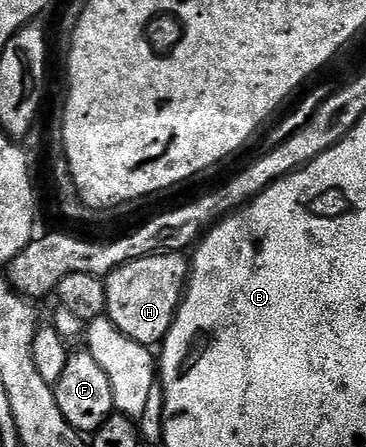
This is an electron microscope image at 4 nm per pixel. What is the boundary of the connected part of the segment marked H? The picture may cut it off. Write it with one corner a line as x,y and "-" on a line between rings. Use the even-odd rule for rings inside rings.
182,253
149,255
140,261
125,263
111,275
105,276
106,313
112,325
124,333
124,337
132,337
132,341
140,341
140,345
154,349
165,339
168,329
172,329
174,315
178,311
186,290
188,278
188,259

